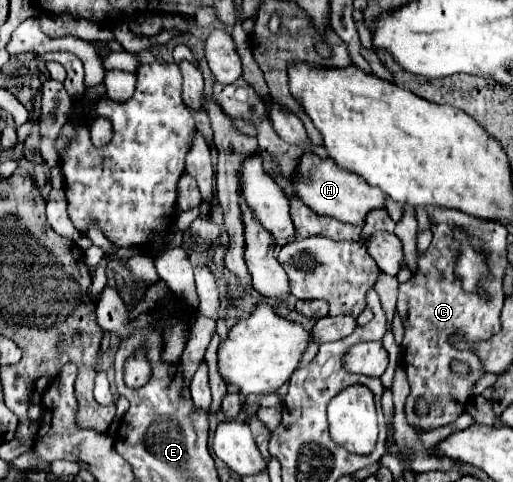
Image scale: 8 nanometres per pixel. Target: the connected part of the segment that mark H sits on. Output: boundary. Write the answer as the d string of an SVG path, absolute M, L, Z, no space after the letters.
M304 153L300 157L298 167L296 167L296 175L292 179L292 187L294 187L294 195L302 203L306 203L314 213L328 215L328 217L334 217L338 221L360 225L360 227L364 225L366 213L370 209L386 205L386 201L384 201L386 195L378 187L368 185L356 173L340 169L332 159L322 159L318 155L314 155L314 153L312 155Z

